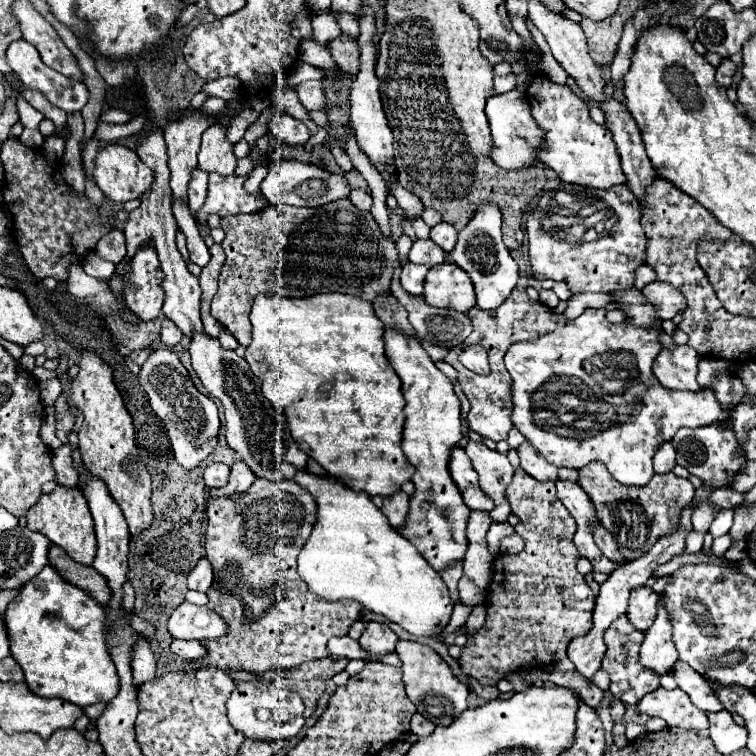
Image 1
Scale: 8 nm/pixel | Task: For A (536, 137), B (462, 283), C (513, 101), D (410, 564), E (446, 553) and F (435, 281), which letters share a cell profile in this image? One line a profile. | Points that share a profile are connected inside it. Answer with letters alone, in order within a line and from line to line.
A C
B F
D
E

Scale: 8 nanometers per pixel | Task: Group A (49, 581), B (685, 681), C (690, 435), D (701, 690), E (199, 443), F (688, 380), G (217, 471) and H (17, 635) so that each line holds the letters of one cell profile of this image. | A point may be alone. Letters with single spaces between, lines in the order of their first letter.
A H
B D
C
E
F
G

